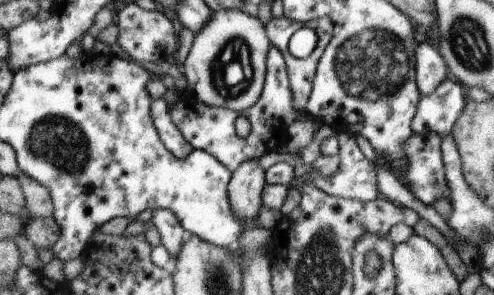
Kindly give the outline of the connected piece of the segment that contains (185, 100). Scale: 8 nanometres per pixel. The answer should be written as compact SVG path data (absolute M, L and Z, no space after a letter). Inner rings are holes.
M273 46L266 52L266 71L264 74L264 83L259 98L247 110L235 112L228 108L212 107L204 102L199 102L191 90L184 88L181 90L181 96L174 102L168 113L171 122L178 127L182 133L185 142L192 149L201 149L213 158L218 159L220 163L231 173L242 164L243 161L258 159L262 154L271 151L279 152L280 148L287 145L287 126L300 118L300 114L306 115L305 110L300 112L294 107L294 98L288 80L288 74L285 74L286 64L283 64L279 49ZM243 115L250 124L249 135L245 138L237 136L233 122L237 116Z

